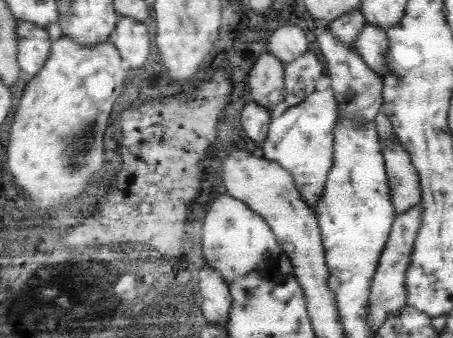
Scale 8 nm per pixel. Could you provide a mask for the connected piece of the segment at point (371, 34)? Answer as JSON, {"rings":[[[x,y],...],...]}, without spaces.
{"rings":[[[366,22],[354,40],[354,48],[380,77],[386,74],[387,30]]]}

